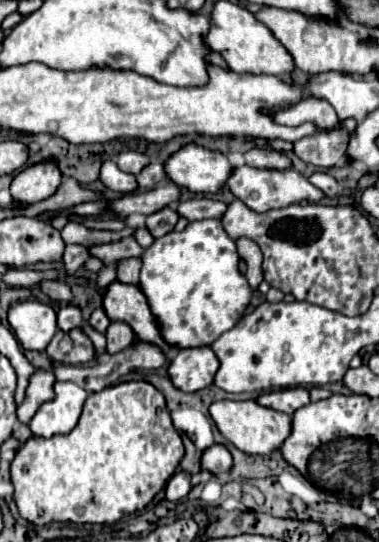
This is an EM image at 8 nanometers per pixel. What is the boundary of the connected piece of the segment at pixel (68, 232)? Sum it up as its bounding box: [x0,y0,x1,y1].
[61,222,129,248]

